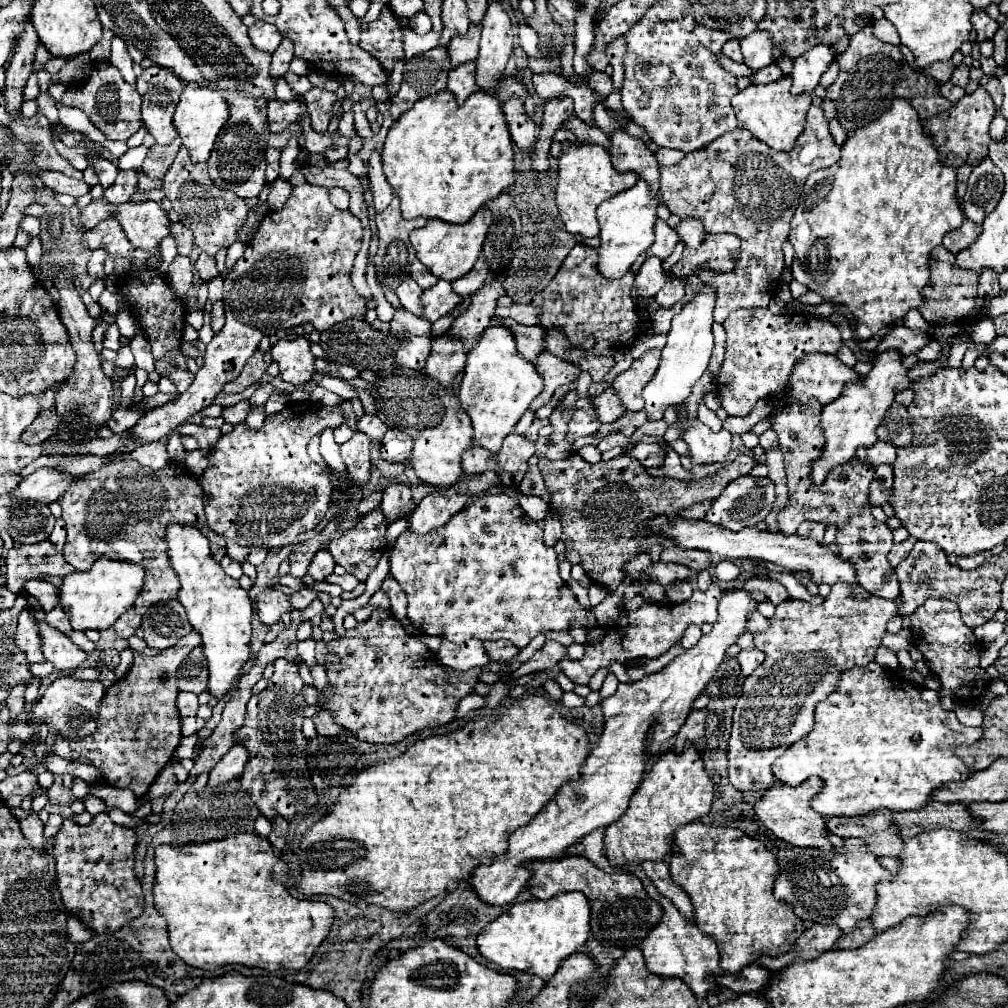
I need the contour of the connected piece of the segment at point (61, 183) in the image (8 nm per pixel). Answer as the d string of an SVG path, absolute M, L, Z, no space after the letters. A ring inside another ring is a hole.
M39 170L37 176L43 180L43 184L47 188L51 188L53 192L61 192L61 194L69 194L69 196L83 196L89 192L89 186L83 180L75 180L69 178L61 172L49 172L49 170Z

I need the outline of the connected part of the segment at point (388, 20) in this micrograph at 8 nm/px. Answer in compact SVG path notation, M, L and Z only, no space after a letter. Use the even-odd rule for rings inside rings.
M385 6L381 16L369 24L361 24L361 42L359 46L375 56L383 70L393 70L397 60L405 60L405 50L401 42L401 24L393 10Z

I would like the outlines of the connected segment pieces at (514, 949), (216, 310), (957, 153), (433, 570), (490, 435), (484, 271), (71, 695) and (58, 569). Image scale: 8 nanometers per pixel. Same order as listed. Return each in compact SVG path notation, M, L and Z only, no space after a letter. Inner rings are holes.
M565 892L549 900L515 902L507 912L489 922L477 936L477 950L489 962L505 968L529 972L545 982L557 972L559 962L581 950L589 938L589 902L583 892Z
M215 302L213 304L213 310L211 310L211 328L213 328L213 332L219 332L223 328L223 322L225 322L223 304L221 302Z
M979 86L975 92L965 94L947 112L927 118L923 124L923 130L927 136L933 138L933 146L939 152L941 164L951 166L951 168L959 168L963 164L969 164L969 166L981 164L987 158L987 146L991 142L989 124L991 124L995 112L997 112L997 108L995 108L989 92L985 92L985 88Z
M497 494L497 496L477 496L469 506L465 506L457 516L453 516L453 520L449 520L449 524L445 524L445 528L439 528L435 532L429 534L415 534L405 530L393 550L391 550L391 576L401 584L403 592L407 594L409 600L409 608L407 608L407 618L425 634L429 636L443 636L455 644L461 644L465 640L471 638L479 638L479 640L511 640L513 644L517 644L517 648L525 648L537 634L545 634L549 630L557 630L557 632L569 632L571 624L577 620L587 628L587 618L589 618L589 610L581 608L581 604L577 602L573 590L561 580L559 576L559 562L557 562L557 554L553 548L545 548L543 544L543 530L523 512L523 508L519 506L517 500L513 500L507 494Z
M489 326L471 350L459 386L459 400L473 424L473 444L497 454L505 436L513 430L533 398L541 392L543 378L537 374L533 362L517 356L513 334L507 328Z
M479 256L479 260L477 260L475 266L473 266L473 270L453 282L453 290L455 290L461 298L465 298L465 296L473 294L473 292L487 280L487 276L489 276L487 258L485 258L485 256Z
M71 676L57 678L43 694L43 698L35 704L33 716L35 722L45 722L53 728L53 732L61 732L61 736L87 736L93 732L97 718L97 704L105 694L105 686L99 680L75 680Z
M43 540L31 546L9 550L5 586L13 594L21 594L27 580L45 580L45 576L65 578L69 572L75 572L75 568L65 562L61 552L53 550L49 540Z

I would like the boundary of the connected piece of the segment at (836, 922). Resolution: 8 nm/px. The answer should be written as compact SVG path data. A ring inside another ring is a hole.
M855 838L843 842L843 852L829 856L815 848L787 846L777 856L779 876L775 878L777 900L789 904L797 918L803 922L815 922L821 926L837 926L843 932L855 930L859 920L867 920L875 908L875 886L879 880L891 880L891 872L885 870L875 854L867 852L865 844Z

